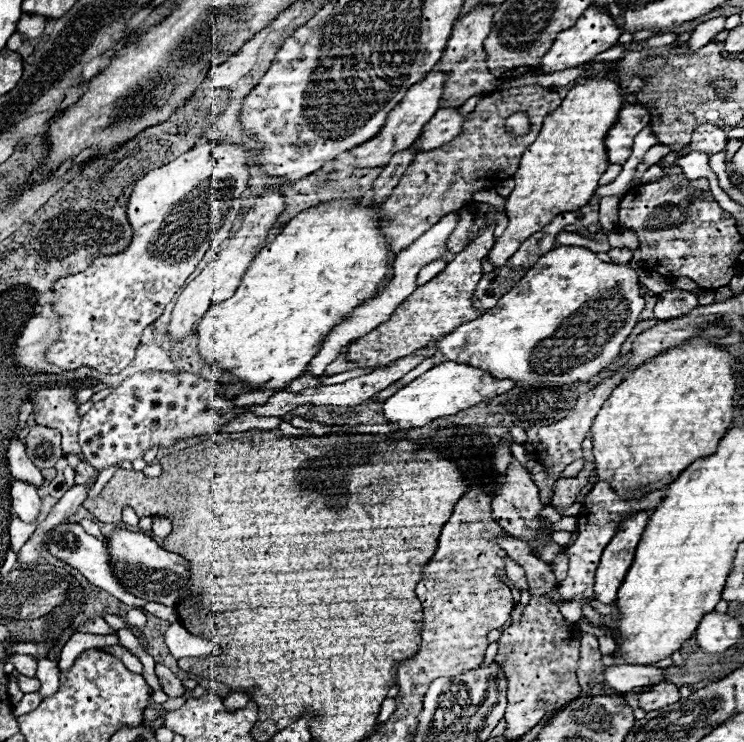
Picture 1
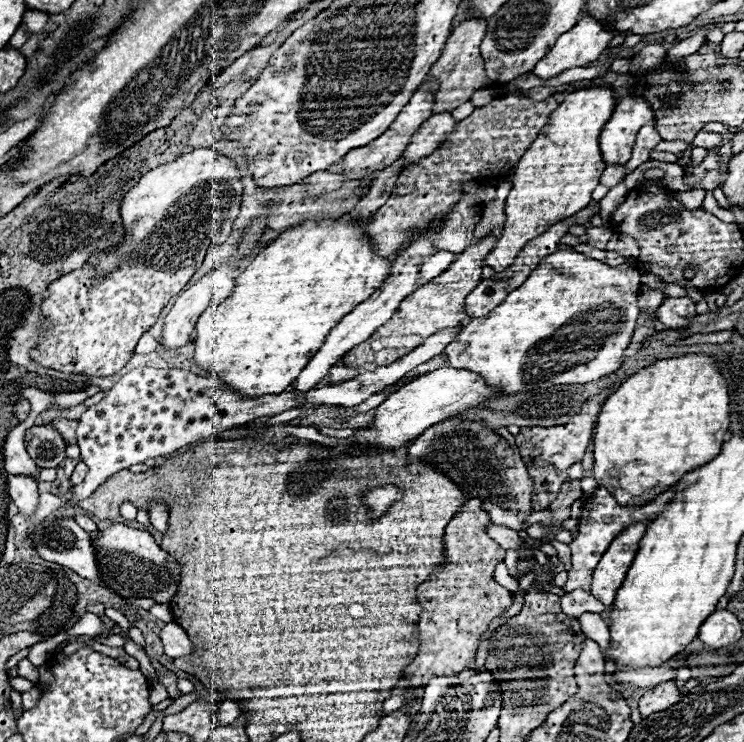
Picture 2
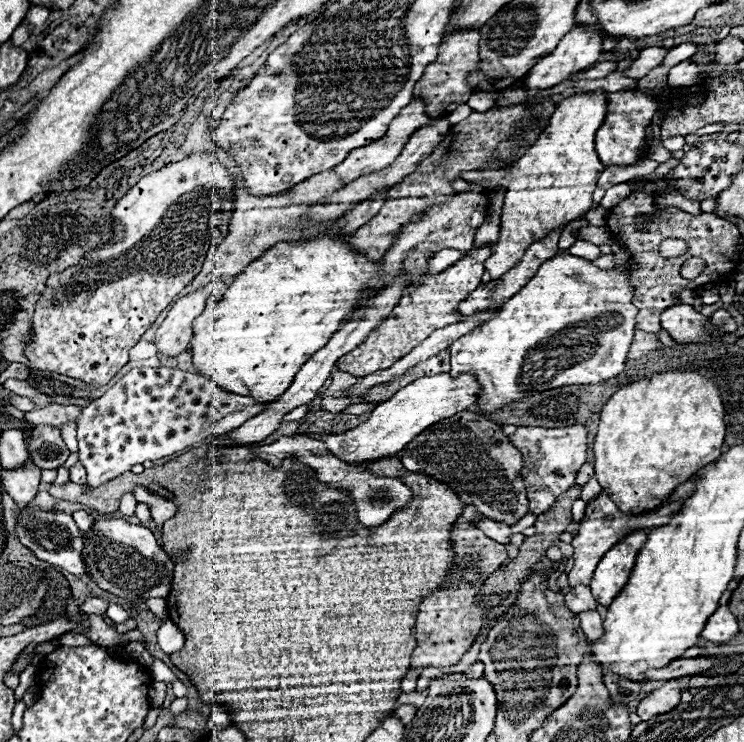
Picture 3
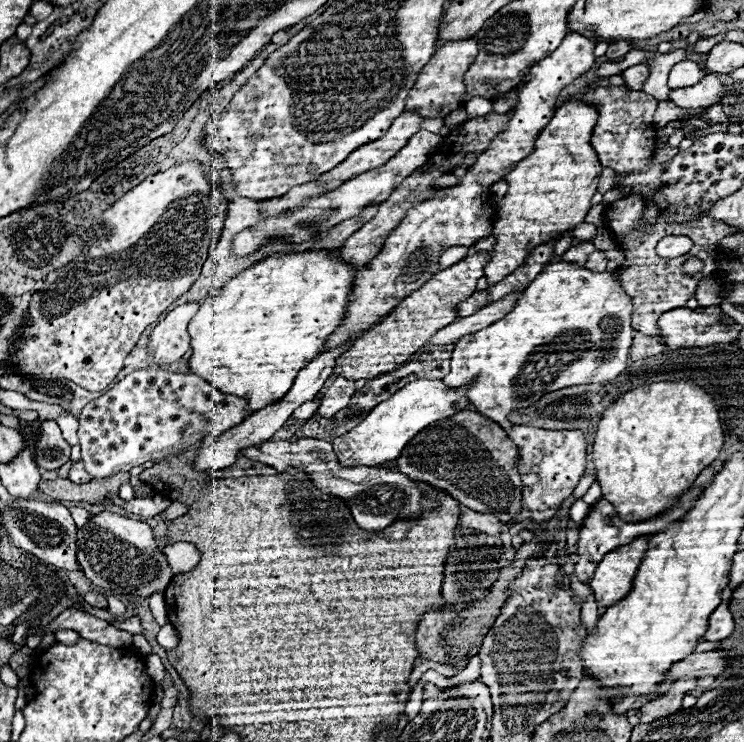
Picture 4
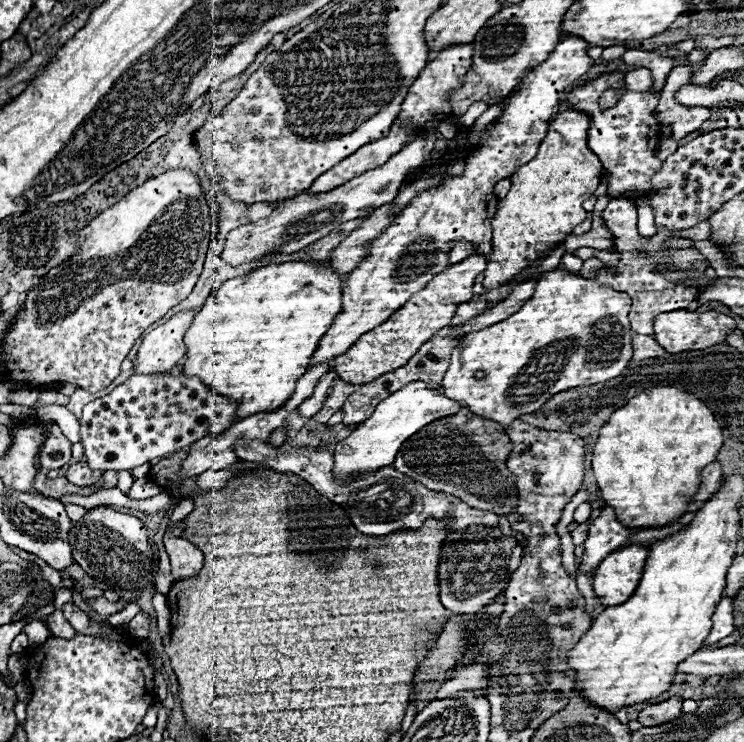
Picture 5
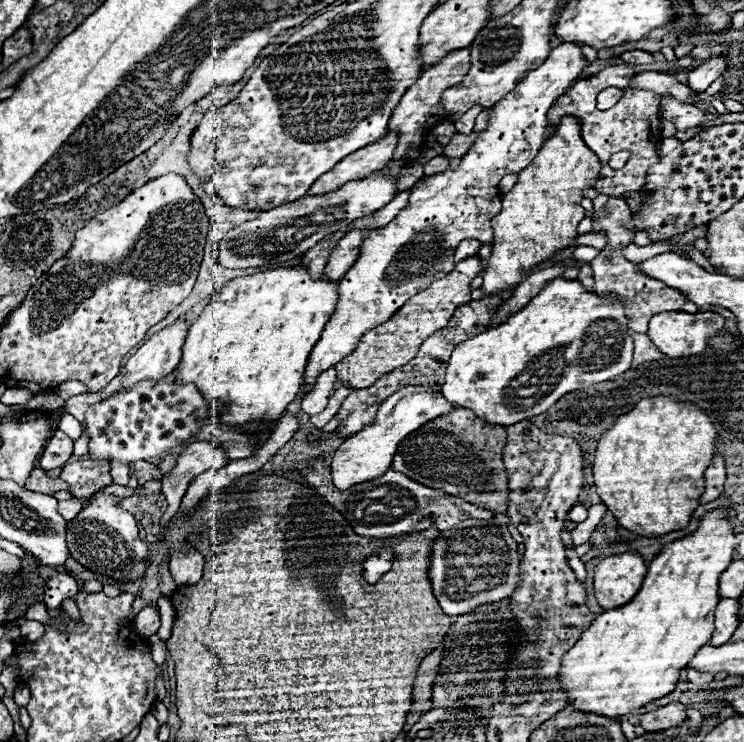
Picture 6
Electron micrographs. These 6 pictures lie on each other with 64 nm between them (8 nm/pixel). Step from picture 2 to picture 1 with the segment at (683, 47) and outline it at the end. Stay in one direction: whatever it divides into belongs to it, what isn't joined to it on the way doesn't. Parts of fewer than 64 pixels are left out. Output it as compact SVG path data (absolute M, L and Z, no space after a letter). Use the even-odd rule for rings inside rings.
M720 16L720 18L712 18L712 20L696 26L696 30L692 32L692 36L686 40L686 46L688 46L686 52L694 52L694 50L702 48L708 40L712 40L714 34L718 34L720 30L724 30L724 22L726 22L726 18Z

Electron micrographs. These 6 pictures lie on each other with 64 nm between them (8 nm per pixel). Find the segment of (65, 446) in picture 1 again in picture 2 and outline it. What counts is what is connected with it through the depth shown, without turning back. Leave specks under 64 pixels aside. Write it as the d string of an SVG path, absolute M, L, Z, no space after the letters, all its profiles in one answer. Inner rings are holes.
M56 420L56 422L52 422L52 426L64 436L66 442L74 442L76 440L76 434L74 434L74 430L78 426L76 420Z

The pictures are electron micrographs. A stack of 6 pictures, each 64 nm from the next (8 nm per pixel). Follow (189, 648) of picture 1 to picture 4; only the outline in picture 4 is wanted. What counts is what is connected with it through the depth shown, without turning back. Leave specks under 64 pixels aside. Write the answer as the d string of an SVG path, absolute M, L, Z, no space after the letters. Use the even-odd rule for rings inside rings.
M166 624L166 626L160 628L160 632L158 632L158 644L160 644L162 648L166 648L166 650L170 650L170 648L174 648L174 646L178 644L176 630L174 630L170 624Z

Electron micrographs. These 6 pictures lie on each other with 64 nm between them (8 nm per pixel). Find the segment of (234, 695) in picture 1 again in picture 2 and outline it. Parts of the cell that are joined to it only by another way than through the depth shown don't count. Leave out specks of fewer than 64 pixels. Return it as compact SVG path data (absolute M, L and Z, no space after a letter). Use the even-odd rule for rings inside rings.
M224 700L220 703L217 713L214 717L218 718L220 725L227 725L232 723L235 718L241 714L241 705L235 700Z

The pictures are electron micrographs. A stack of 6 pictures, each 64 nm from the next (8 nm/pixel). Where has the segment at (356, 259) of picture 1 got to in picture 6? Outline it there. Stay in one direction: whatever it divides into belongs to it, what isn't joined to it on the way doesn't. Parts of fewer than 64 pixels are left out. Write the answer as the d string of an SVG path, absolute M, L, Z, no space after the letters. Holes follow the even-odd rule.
M272 268L272 270L266 270L266 272L260 272L260 274L252 274L252 276L244 276L244 278L236 278L232 282L228 282L218 294L216 298L206 306L206 310L200 314L200 318L190 326L188 330L188 336L186 336L186 344L184 344L184 350L182 350L182 358L180 358L180 364L178 364L178 372L176 372L176 382L178 384L196 384L198 392L206 398L206 400L218 400L224 410L218 414L220 422L222 424L228 424L232 428L236 428L238 432L242 434L248 434L240 428L244 428L248 422L256 422L258 426L262 426L262 436L252 436L254 440L266 440L272 430L276 428L278 420L282 418L282 414L286 412L288 404L296 398L298 390L300 390L300 384L302 384L302 374L304 374L304 368L306 368L306 362L308 362L308 356L310 356L310 350L314 348L314 344L320 340L320 334L324 330L324 324L330 320L334 308L336 308L336 300L338 300L338 286L334 282L328 282L324 278L320 280L312 280L308 270L306 268Z

